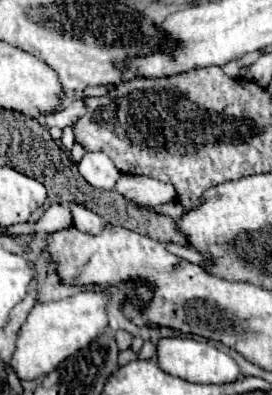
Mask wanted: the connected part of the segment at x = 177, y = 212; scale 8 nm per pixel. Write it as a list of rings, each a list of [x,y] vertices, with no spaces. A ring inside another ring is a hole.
[[[168,202],[168,204],[156,206],[154,210],[160,212],[160,214],[168,214],[168,216],[172,216],[174,220],[180,220],[180,218],[184,216],[184,212],[186,212],[186,208],[184,208],[180,202]]]

